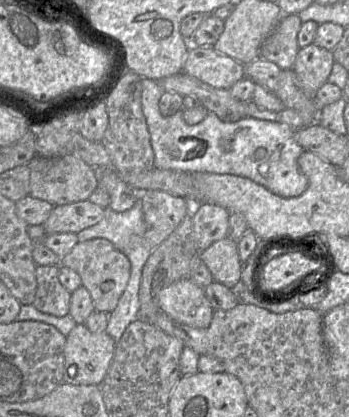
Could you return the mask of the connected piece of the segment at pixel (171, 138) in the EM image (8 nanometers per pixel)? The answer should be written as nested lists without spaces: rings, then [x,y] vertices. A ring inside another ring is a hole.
[[[142,78],[142,109],[150,132],[156,168],[246,177],[283,198],[298,197],[307,189],[308,179],[299,170],[297,162],[304,150],[295,139],[295,129],[285,123],[253,117],[226,122],[213,112],[208,112],[198,124],[190,125],[183,118],[183,110],[170,116],[160,112],[159,101],[163,93],[161,81]],[[182,137],[198,138],[204,148],[194,146],[183,153],[177,147]]]

